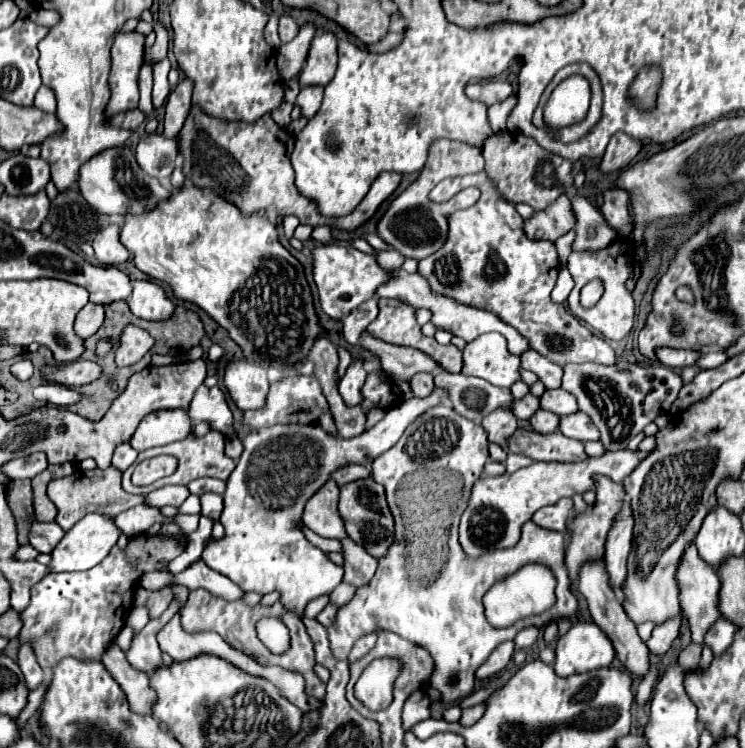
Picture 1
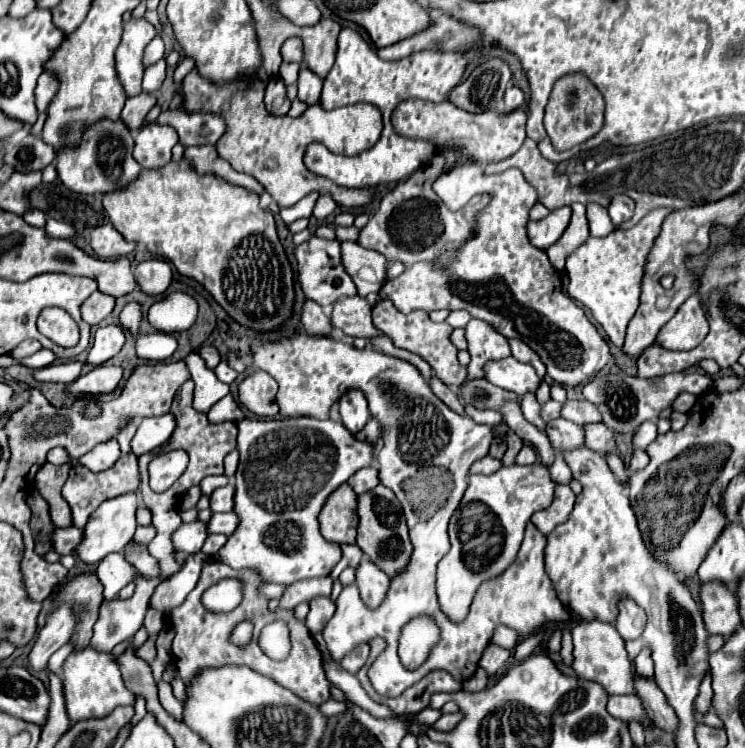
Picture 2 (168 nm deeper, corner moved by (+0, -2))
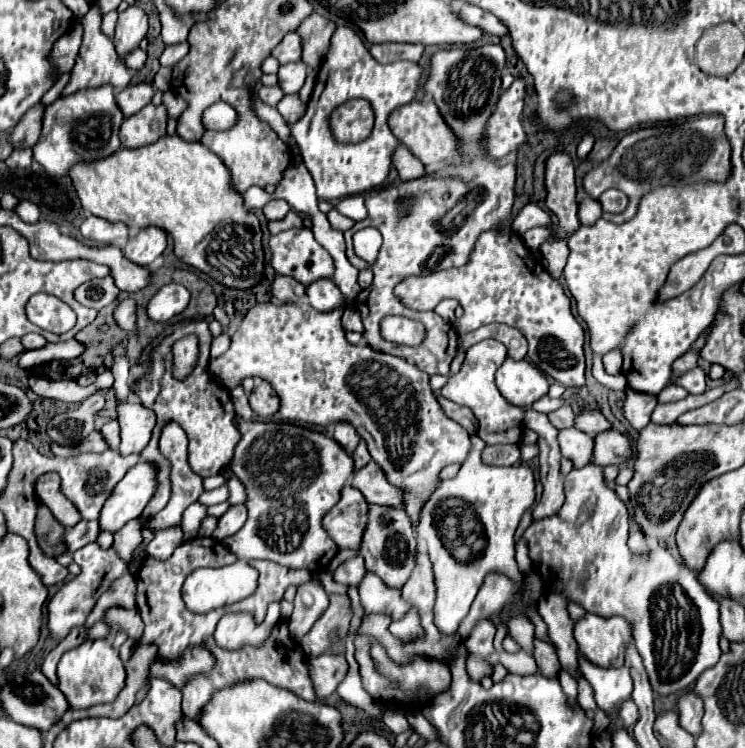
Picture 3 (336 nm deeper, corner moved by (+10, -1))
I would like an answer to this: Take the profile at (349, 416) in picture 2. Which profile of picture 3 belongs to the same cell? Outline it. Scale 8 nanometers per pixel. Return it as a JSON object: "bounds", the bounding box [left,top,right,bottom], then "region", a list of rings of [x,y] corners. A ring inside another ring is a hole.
{"bounds":[332,421,360,453],"region":[[[338,421],[338,423],[334,425],[334,435],[332,435],[332,437],[334,437],[340,445],[344,445],[344,449],[348,449],[348,453],[352,453],[354,447],[358,445],[358,441],[360,441],[356,429],[354,429],[350,423],[346,423],[346,421]]]}

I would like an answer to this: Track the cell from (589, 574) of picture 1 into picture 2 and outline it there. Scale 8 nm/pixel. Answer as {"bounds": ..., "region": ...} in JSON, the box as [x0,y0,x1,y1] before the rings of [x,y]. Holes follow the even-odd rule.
{"bounds":[636,676,678,732],"region":[[[636,676],[636,694],[640,696],[644,710],[648,718],[664,732],[676,732],[678,728],[678,716],[674,714],[674,708],[666,702],[666,696],[662,690],[658,690],[656,682],[648,678]]]}

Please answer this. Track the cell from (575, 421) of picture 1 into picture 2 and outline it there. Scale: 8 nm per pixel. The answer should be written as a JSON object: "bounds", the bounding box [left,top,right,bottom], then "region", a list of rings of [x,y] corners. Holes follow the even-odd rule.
{"bounds":[584,424,616,454],"region":[[[588,424],[584,426],[586,430],[586,446],[598,454],[610,454],[616,450],[616,440],[614,440],[614,432],[606,430],[606,426],[602,424]]]}

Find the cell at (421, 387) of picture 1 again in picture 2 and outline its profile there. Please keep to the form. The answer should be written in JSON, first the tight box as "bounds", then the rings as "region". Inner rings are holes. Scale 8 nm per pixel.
{"bounds":[430,376,466,414],"region":[[[432,376],[432,378],[430,378],[430,388],[432,388],[432,392],[434,392],[448,408],[452,408],[452,410],[458,412],[458,414],[466,414],[466,410],[464,410],[462,402],[458,400],[456,392],[454,392],[450,386],[446,386],[442,380],[438,380],[436,376]]]}

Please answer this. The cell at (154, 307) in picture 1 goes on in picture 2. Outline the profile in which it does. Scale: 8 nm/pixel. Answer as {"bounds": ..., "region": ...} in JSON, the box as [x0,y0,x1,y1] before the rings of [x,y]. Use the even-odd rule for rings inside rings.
{"bounds":[134,258,172,296],"region":[[[148,258],[148,260],[142,260],[136,266],[134,276],[138,280],[138,286],[148,296],[156,296],[156,294],[166,292],[166,288],[170,286],[170,282],[172,282],[172,268],[162,258]]]}

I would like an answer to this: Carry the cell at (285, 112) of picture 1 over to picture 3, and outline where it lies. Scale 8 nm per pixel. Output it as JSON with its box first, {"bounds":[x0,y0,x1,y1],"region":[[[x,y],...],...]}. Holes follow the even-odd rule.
{"bounds":[258,85,284,107],"region":[[[260,85],[260,89],[258,89],[258,97],[262,99],[262,103],[276,107],[276,103],[284,97],[284,93],[282,93],[280,87],[266,87],[266,85]]]}

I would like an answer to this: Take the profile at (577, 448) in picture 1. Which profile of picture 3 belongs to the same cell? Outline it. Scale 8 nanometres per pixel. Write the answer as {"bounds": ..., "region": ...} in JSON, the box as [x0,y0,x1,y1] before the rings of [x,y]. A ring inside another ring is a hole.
{"bounds":[524,463,722,695],"region":[[[588,463],[580,469],[572,469],[564,477],[564,491],[566,491],[566,501],[562,509],[552,517],[534,521],[524,531],[524,537],[528,541],[528,555],[534,563],[536,573],[540,573],[540,577],[544,577],[548,585],[548,569],[550,569],[550,585],[554,583],[558,591],[556,579],[562,581],[560,593],[570,601],[582,605],[588,613],[596,613],[602,617],[610,617],[612,613],[622,615],[632,625],[634,645],[644,659],[644,667],[650,677],[652,689],[658,695],[674,695],[684,691],[696,681],[696,677],[702,671],[710,669],[720,659],[718,639],[722,627],[718,619],[718,603],[698,583],[696,571],[678,563],[668,553],[668,549],[656,545],[650,553],[644,555],[636,555],[630,551],[628,547],[630,515],[626,505],[614,493],[614,489],[608,487],[602,467]]]}

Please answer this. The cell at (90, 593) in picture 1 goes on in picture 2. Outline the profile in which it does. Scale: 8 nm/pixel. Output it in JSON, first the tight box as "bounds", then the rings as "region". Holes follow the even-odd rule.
{"bounds":[56,574,104,650],"region":[[[82,574],[64,584],[56,596],[56,604],[62,602],[74,602],[76,616],[78,616],[78,628],[72,636],[72,642],[78,644],[78,650],[86,648],[92,638],[92,626],[98,620],[98,608],[104,600],[102,596],[102,584],[96,578],[96,574]]]}

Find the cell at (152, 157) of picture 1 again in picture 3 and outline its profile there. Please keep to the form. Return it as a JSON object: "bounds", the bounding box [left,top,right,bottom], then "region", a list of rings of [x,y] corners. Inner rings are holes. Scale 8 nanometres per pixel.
{"bounds":[120,105,168,149],"region":[[[146,105],[136,115],[126,117],[120,127],[120,141],[124,149],[140,149],[156,143],[166,135],[168,113],[164,105]]]}

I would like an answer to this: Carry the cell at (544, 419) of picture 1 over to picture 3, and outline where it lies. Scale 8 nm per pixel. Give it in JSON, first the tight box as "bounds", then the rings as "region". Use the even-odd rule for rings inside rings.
{"bounds":[558,427,592,467],"region":[[[576,427],[560,429],[558,445],[560,445],[562,457],[570,459],[574,463],[574,467],[586,465],[592,457],[592,437],[588,437],[588,433],[584,433]]]}

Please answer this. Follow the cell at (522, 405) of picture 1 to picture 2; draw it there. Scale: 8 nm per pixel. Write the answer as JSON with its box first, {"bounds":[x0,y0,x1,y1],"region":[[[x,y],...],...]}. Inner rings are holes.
{"bounds":[542,400,562,422],"region":[[[550,400],[550,402],[546,402],[546,404],[542,406],[542,418],[544,418],[546,422],[550,422],[550,420],[554,420],[554,418],[560,418],[560,412],[562,412],[562,404],[560,404],[560,402]]]}

